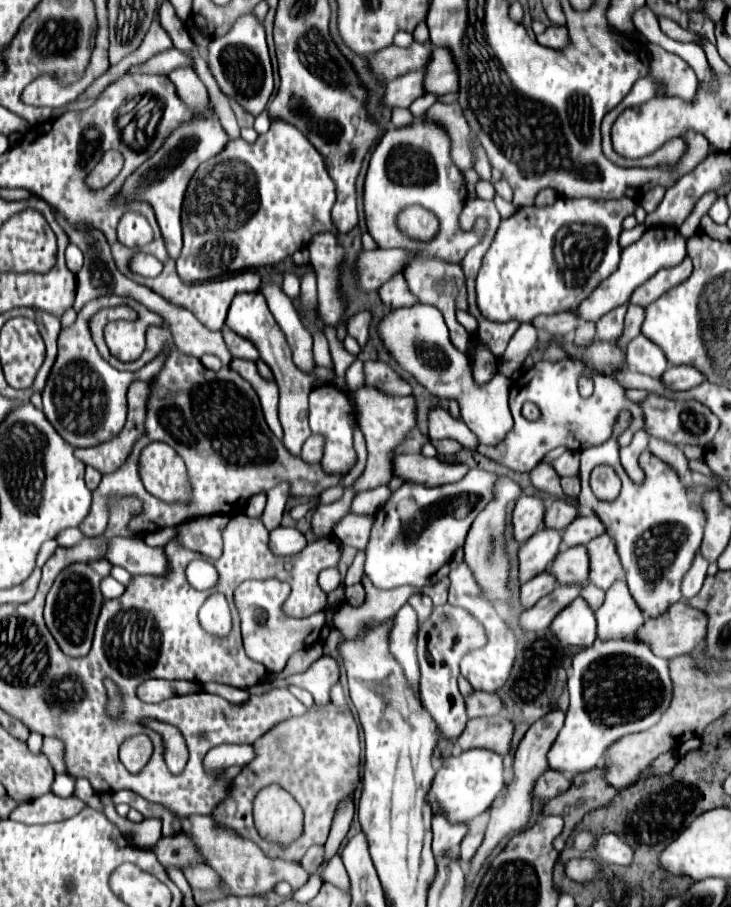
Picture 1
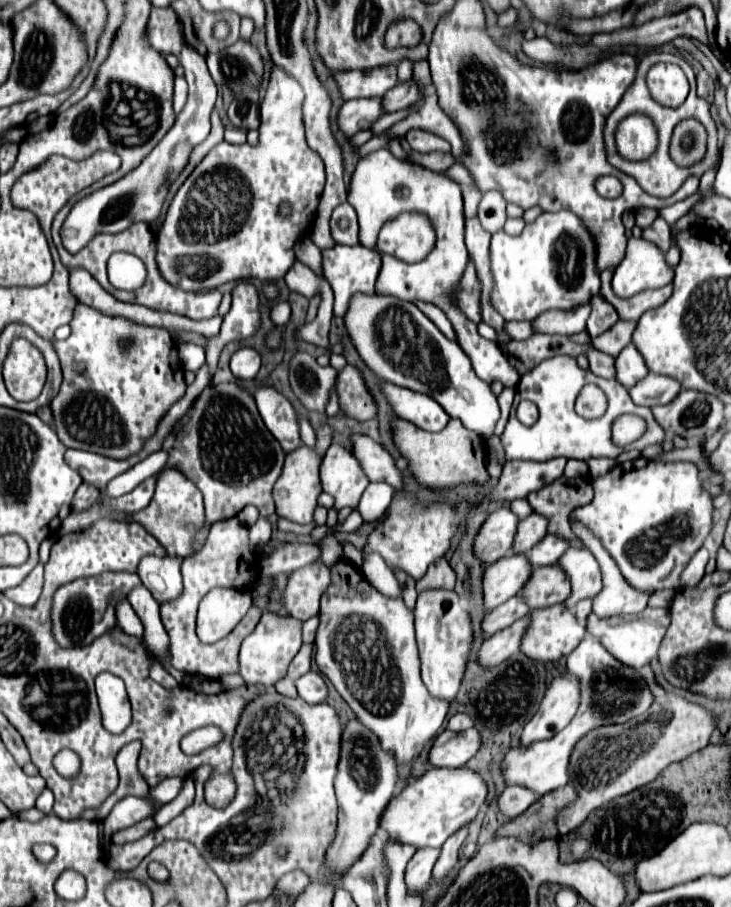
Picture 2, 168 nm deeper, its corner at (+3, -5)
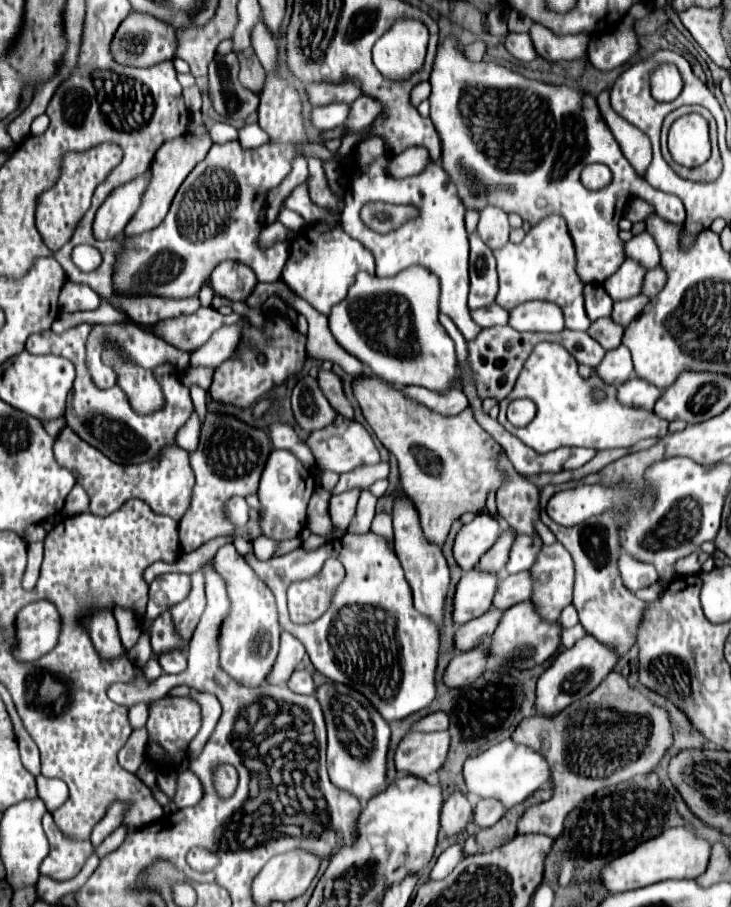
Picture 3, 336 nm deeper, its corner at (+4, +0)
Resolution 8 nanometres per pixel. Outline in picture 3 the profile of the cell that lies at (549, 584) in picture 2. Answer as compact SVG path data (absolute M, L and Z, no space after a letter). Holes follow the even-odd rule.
M520 572L520 574L510 574L500 580L500 590L496 590L494 606L500 606L502 610L508 610L510 606L530 600L534 594L534 580L532 574Z

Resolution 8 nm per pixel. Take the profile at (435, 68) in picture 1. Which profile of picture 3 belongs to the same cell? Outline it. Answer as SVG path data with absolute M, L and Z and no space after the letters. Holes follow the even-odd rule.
M360 96L352 104L352 114L350 114L346 126L350 132L360 132L368 124L372 124L378 114L380 114L380 102L376 102L376 98L372 98L372 96Z

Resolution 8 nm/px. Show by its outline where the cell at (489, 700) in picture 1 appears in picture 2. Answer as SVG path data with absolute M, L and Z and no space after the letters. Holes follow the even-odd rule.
M455 713L447 721L447 729L449 731L465 731L469 727L473 727L473 719L469 715L465 715L465 713Z

